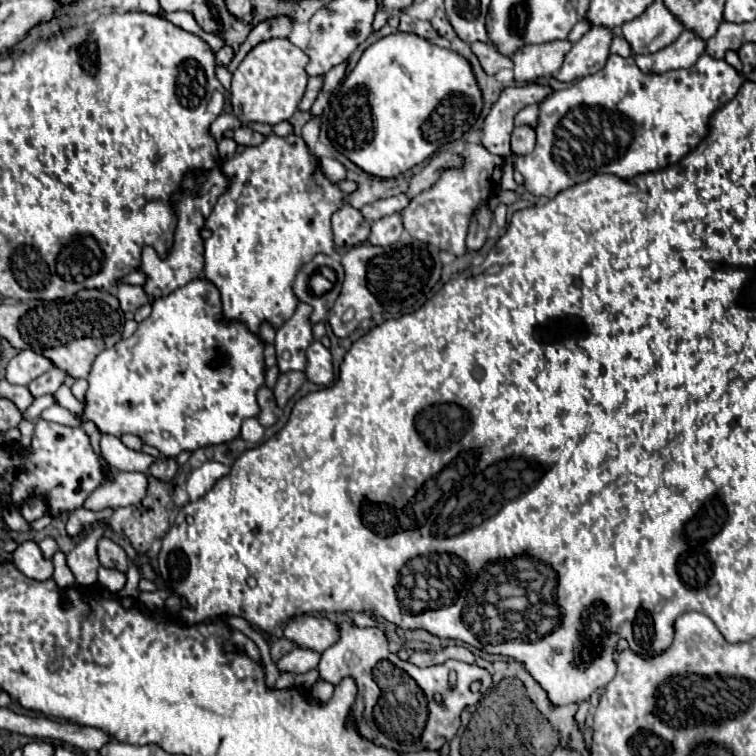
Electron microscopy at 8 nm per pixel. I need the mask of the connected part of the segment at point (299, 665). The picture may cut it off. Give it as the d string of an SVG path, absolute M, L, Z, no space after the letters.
M299 646L294 647L289 654L281 656L277 662L277 668L281 672L293 672L293 674L303 674L309 672L311 668L317 668L321 660L321 654L315 650L305 650Z

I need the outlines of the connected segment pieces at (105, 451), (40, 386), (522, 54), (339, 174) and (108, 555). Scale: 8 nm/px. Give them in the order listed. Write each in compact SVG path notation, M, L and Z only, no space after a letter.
M103 434L99 444L101 444L103 460L115 470L135 470L145 474L149 472L149 466L157 462L155 456L129 450L117 436L111 436L111 434Z
M55 366L49 370L49 372L45 372L45 374L41 374L39 378L35 378L31 384L29 384L29 392L33 394L33 396L43 396L43 394L55 394L57 390L59 390L59 386L63 384L63 380L65 380L65 372L63 370L57 370Z
M557 40L557 42L547 42L539 46L523 46L517 50L511 60L515 64L515 80L519 84L527 82L537 82L541 78L553 76L559 68L561 62L569 50L571 42L567 40Z
M321 158L321 168L323 168L323 174L331 182L337 182L337 180L345 178L345 166L341 162L337 162L335 158Z
M103 536L99 540L97 554L99 554L101 566L105 566L105 568L117 568L121 572L127 572L129 568L128 556L123 552L123 548L119 544L115 544L113 540L109 540L109 538Z

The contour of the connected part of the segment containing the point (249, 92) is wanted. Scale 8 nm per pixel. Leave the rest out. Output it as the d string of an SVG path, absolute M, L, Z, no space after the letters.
M271 38L259 42L233 72L231 104L233 114L241 120L241 124L277 124L281 120L289 120L295 114L297 104L303 98L307 86L307 62L307 54L295 44L291 44L287 38Z

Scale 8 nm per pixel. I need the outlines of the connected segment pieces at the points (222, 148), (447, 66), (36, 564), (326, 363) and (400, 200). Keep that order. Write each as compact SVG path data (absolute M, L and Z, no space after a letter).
M223 137L218 143L218 152L222 159L228 160L236 153L238 144L232 138Z
M397 32L371 44L351 74L341 82L341 88L331 96L327 136L337 152L367 174L393 178L421 164L441 146L461 138L475 124L481 108L481 90L469 62L461 54L433 46L415 34Z
M33 540L17 546L13 552L13 562L25 576L33 580L47 580L53 574L53 562L41 554L39 544Z
M315 340L307 348L307 368L305 368L307 380L317 385L328 386L333 382L333 364L331 353L319 340Z
M405 194L393 196L393 198L381 198L377 202L371 202L371 204L363 206L361 214L367 222L375 222L377 218L383 218L383 216L389 216L389 214L395 214L395 212L403 210L407 204L409 204L409 198Z

